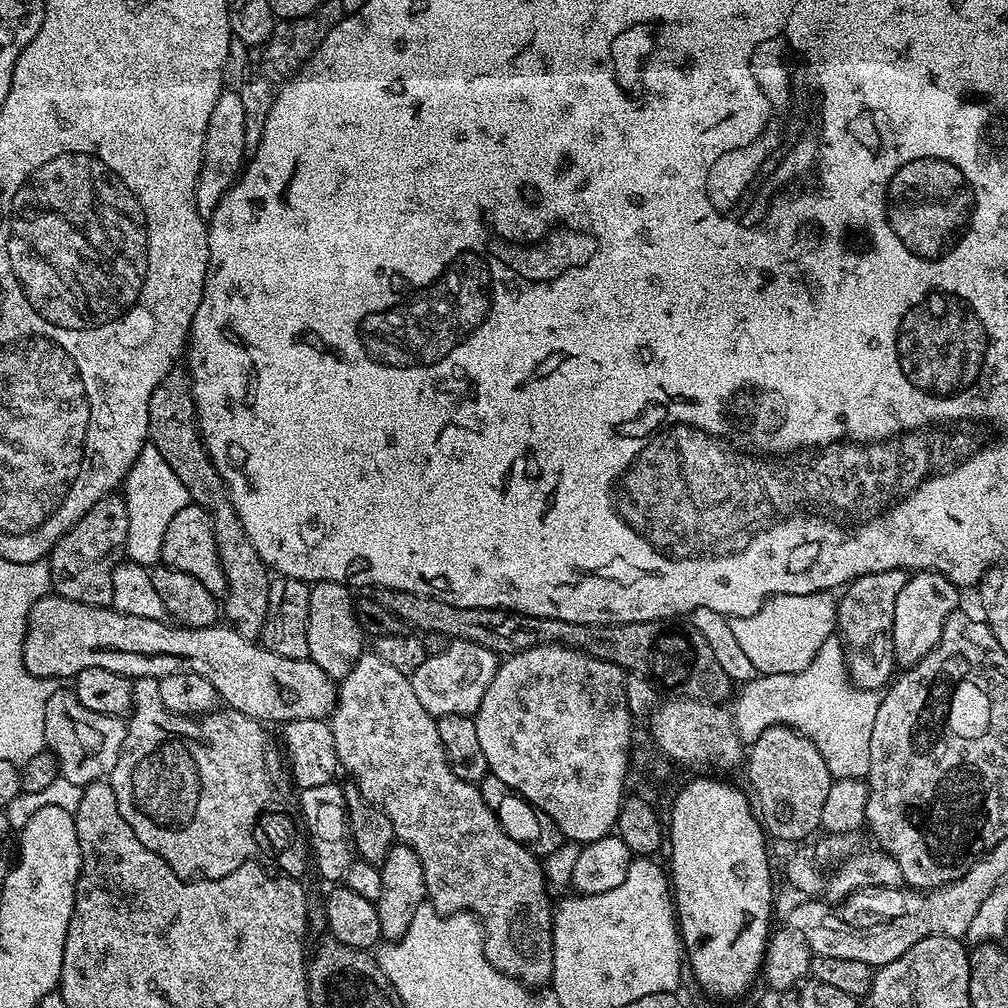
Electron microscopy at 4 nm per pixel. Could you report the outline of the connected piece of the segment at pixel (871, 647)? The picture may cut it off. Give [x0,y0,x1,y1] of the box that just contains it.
[836,568,909,690]

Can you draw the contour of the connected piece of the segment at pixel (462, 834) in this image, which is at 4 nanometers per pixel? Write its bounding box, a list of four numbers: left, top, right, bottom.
[330,654,554,986]

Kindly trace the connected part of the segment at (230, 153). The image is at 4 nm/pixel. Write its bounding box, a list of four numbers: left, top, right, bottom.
[194,91,246,218]

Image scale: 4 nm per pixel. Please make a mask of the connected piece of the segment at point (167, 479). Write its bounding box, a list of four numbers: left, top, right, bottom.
[122,442,191,568]

